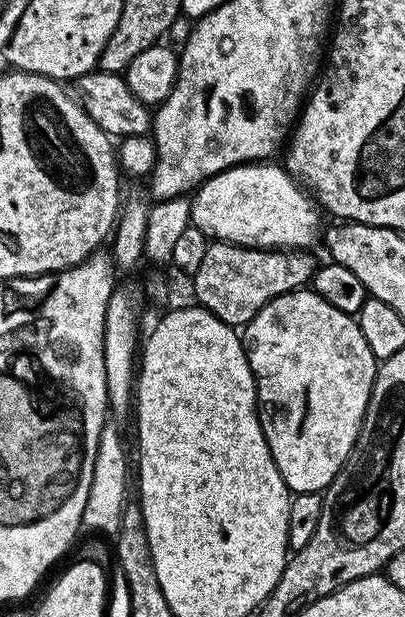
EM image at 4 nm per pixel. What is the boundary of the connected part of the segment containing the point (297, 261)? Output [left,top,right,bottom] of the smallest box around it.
[192,242,319,330]

